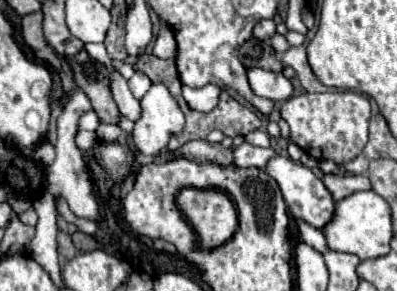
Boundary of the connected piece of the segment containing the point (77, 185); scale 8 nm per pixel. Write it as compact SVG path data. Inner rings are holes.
M74 92L74 96L70 98L70 102L64 106L62 114L56 120L56 160L52 166L48 166L44 170L44 182L48 192L58 192L62 198L66 198L70 210L76 216L88 218L88 220L96 220L98 218L98 198L86 168L86 160L84 160L84 152L74 144L74 136L78 132L78 118L80 114L84 114L86 110L90 110L90 100L86 100L84 92Z

